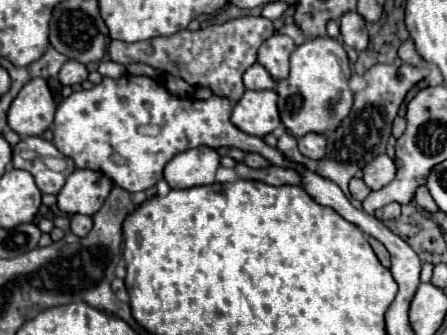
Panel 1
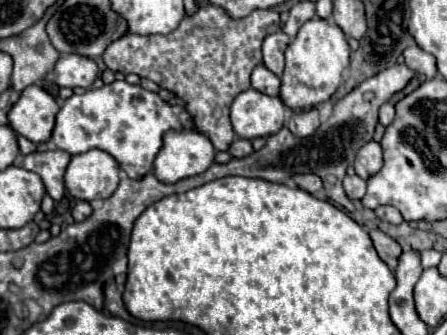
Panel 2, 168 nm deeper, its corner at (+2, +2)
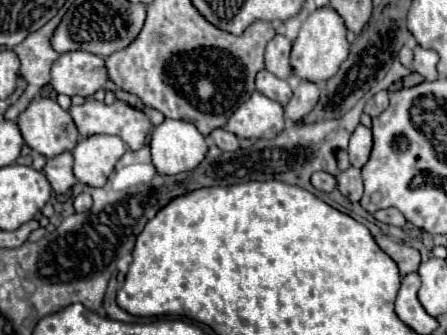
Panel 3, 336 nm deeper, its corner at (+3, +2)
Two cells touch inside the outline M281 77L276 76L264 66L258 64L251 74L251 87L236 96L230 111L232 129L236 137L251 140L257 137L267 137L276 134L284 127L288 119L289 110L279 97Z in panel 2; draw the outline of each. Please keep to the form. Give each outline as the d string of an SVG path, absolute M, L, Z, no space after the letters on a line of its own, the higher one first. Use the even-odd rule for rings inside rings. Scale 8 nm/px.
M264 63L258 64L251 74L251 87L267 96L279 97L281 77L276 76L264 66Z
M250 87L234 99L230 120L236 137L251 140L278 133L288 114L280 97L267 96Z

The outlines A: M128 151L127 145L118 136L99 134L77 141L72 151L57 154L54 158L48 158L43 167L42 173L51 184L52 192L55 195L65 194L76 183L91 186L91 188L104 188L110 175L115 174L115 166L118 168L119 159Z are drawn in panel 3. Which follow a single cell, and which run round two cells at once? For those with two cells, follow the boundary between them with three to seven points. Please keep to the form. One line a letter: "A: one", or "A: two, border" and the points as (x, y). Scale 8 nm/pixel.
A: two, border (72, 151), (73, 161), (71, 170), (78, 181)

